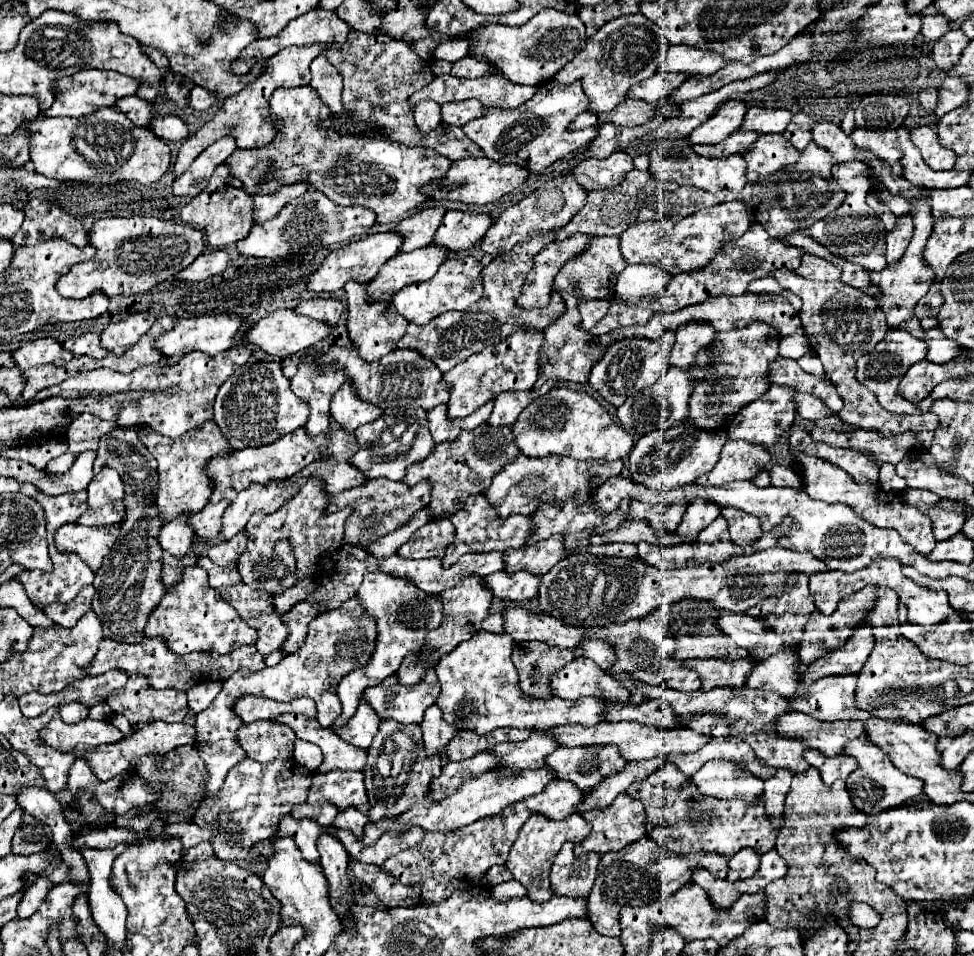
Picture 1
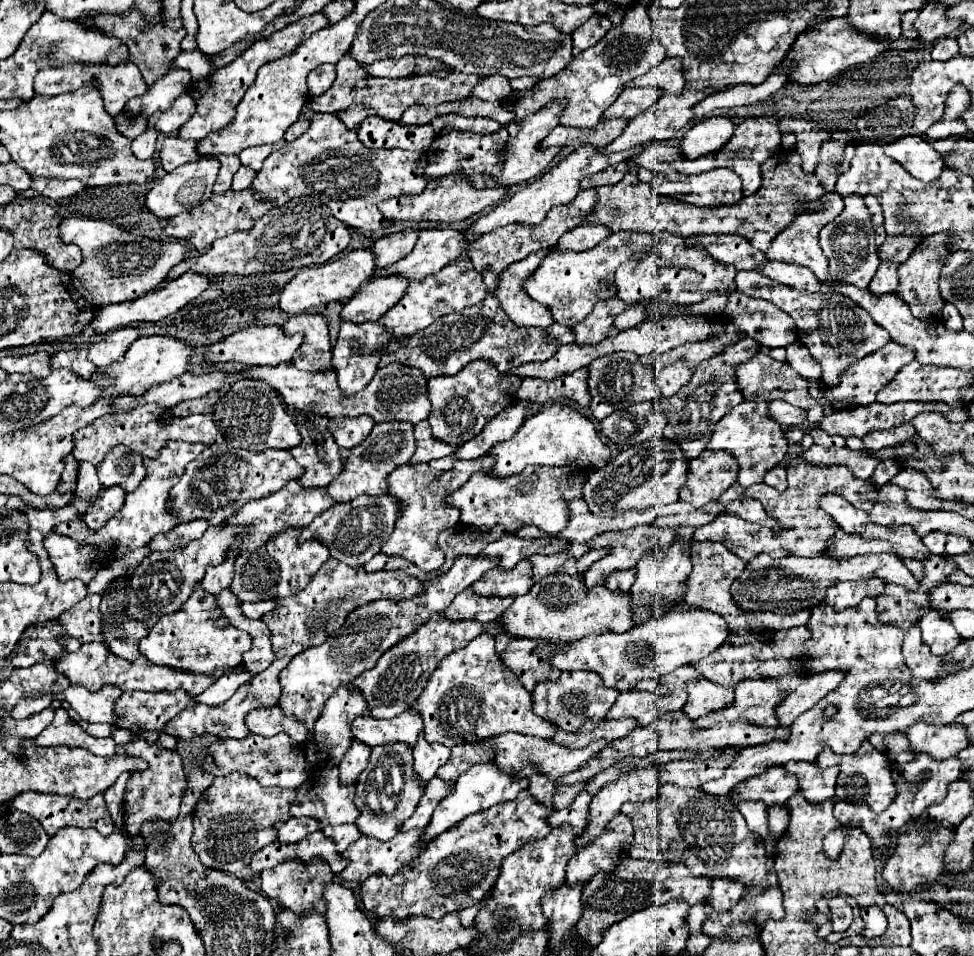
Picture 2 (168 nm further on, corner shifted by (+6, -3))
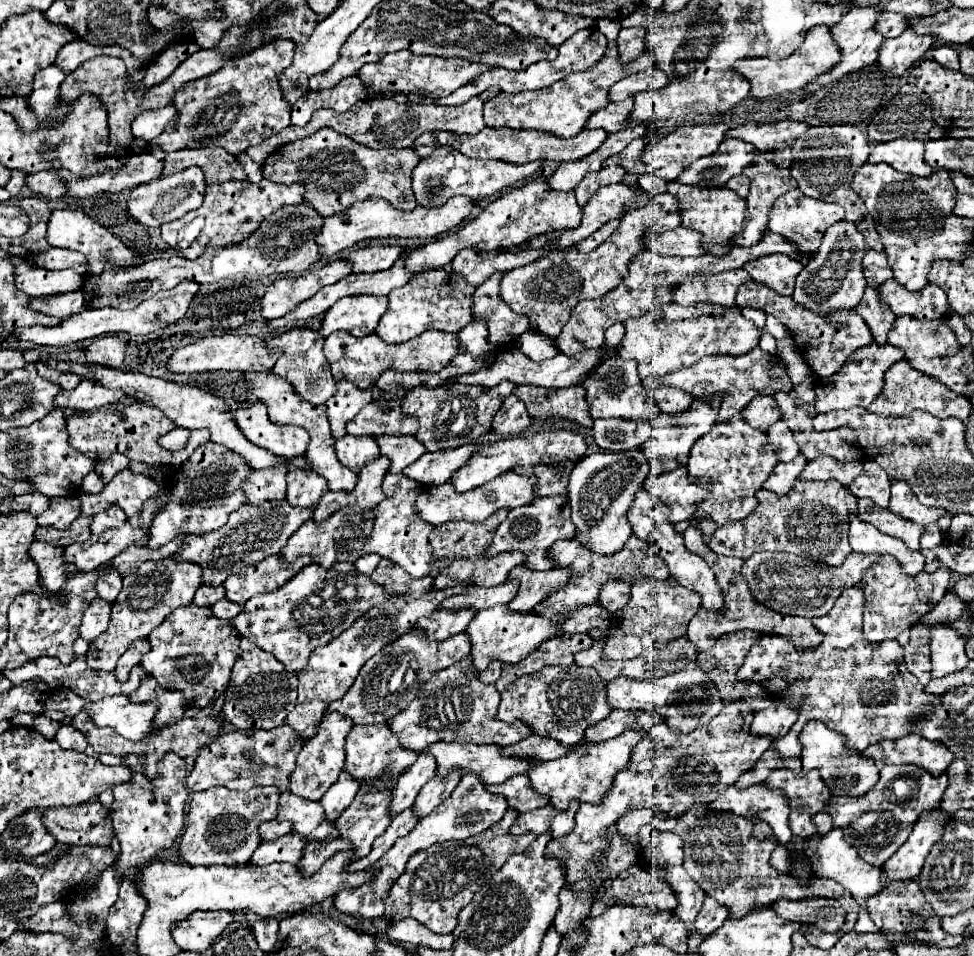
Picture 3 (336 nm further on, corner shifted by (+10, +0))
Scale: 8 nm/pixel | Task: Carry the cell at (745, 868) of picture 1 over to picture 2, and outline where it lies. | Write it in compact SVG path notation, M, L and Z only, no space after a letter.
M713 879L707 899L715 911L725 911L731 909L745 895L745 891L747 887L739 879Z

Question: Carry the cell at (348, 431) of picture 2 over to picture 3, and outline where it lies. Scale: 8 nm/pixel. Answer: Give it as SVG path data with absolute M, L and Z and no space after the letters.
M343 436L335 442L339 462L351 470L363 468L365 464L369 464L369 460L375 460L379 456L377 442L373 440L373 436Z

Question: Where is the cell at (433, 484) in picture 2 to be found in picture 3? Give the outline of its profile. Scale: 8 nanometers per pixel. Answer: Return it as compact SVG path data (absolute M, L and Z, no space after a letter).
M387 472L385 480L383 480L383 492L385 492L385 500L373 508L375 526L373 526L373 532L369 534L369 538L365 540L363 550L345 552L343 556L337 556L337 562L357 562L357 558L361 554L375 552L381 558L389 558L395 564L401 564L401 568L405 568L413 578L421 578L421 576L429 574L429 570L431 570L431 552L433 552L433 548L429 546L429 540L427 540L433 526L425 524L415 512L415 500L421 494L421 484L417 484L415 480L411 480L403 474Z

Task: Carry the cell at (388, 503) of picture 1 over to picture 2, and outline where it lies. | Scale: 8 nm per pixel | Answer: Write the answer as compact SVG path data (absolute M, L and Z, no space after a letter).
M389 493L377 497L361 495L349 503L337 503L319 517L315 517L313 523L309 523L309 527L301 531L299 543L317 537L327 545L331 557L351 567L361 567L381 551L383 543L387 543L399 515L401 515L401 501L393 499L393 495Z

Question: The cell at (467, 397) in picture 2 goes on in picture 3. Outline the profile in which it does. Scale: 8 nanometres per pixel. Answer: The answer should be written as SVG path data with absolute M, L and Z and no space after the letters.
M501 382L491 390L463 384L445 384L437 388L419 386L403 398L401 410L405 416L415 416L419 420L419 432L415 438L427 448L427 452L439 452L471 444L479 436L487 434L491 430L491 418L501 408L503 400L513 392L513 388L515 386L511 382Z

